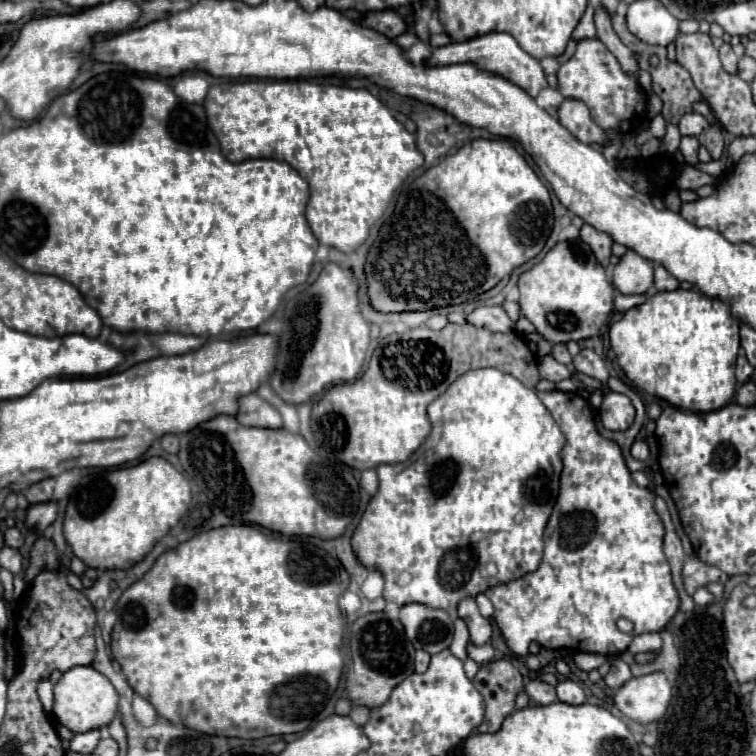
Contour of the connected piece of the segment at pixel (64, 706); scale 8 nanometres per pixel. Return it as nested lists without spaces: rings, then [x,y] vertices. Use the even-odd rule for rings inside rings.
[[[78,665],[68,669],[62,679],[54,685],[54,717],[58,723],[68,727],[74,733],[86,733],[110,725],[118,711],[118,693],[100,671],[94,667]]]

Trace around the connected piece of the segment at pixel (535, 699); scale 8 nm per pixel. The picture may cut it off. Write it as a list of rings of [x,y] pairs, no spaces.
[[[532,679],[526,685],[526,693],[530,695],[532,703],[538,703],[538,705],[550,705],[556,701],[556,689],[540,679]]]

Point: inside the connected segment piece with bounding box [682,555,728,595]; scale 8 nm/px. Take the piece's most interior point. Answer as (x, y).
(696, 574)

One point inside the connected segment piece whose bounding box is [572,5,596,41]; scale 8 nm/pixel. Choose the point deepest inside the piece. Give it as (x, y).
(585, 28)

